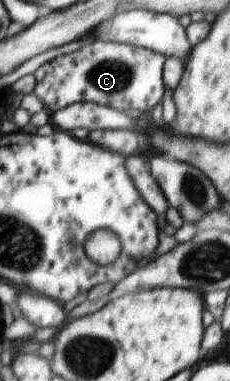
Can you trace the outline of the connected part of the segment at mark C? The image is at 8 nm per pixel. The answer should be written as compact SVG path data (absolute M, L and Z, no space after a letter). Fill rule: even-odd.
M94 40L76 51L57 56L44 63L34 73L36 75L35 96L52 112L62 110L77 102L92 101L118 110L139 110L142 113L161 104L166 94L164 77L167 56L156 50L137 47L126 43Z

